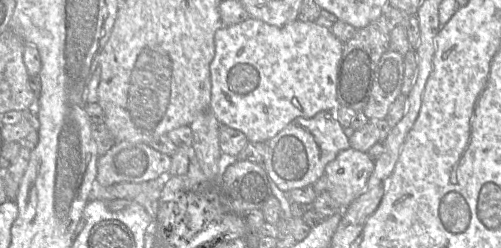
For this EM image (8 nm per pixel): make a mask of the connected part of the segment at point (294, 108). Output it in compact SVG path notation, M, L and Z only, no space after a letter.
M249 17L245 21L231 26L223 26L215 32L215 56L210 64L211 78L211 101L210 110L213 112L221 125L243 132L250 142L267 143L283 130L294 119L312 118L322 111L335 111L339 105L337 100L337 82L339 75L339 64L342 57L343 45L332 31L324 26L311 21L301 21L299 19L286 24L283 27L276 27L261 20Z

